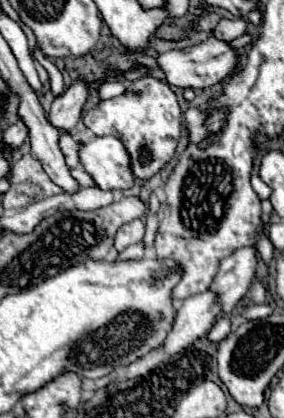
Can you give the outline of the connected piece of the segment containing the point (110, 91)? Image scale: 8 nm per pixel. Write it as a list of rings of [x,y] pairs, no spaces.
[[[107,82],[101,86],[99,90],[99,96],[101,100],[107,100],[107,98],[113,98],[113,96],[121,96],[127,92],[127,86],[123,82]]]

